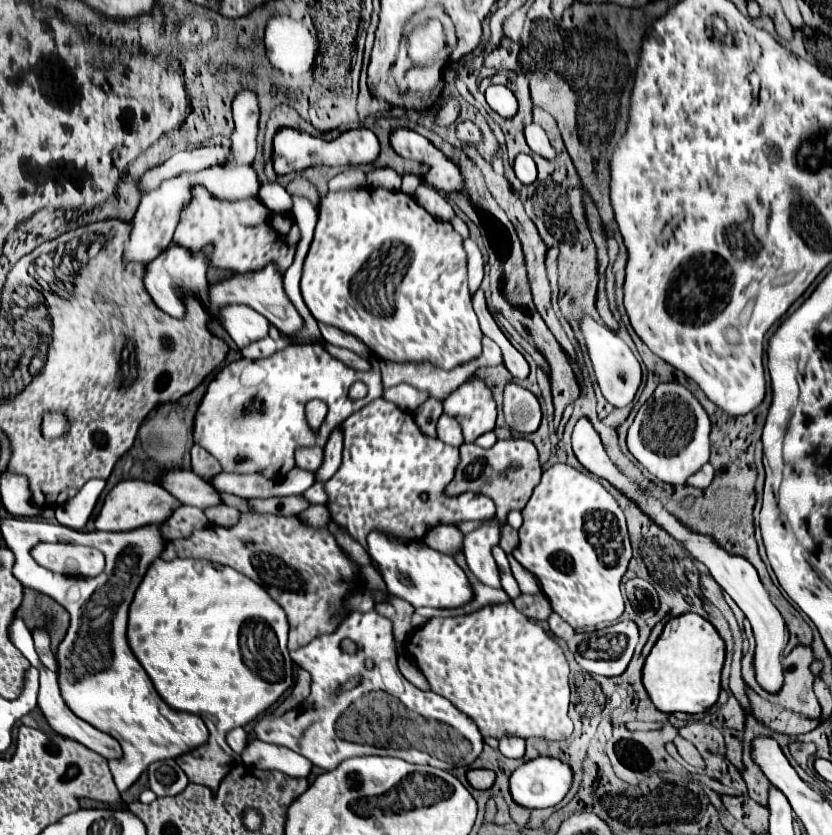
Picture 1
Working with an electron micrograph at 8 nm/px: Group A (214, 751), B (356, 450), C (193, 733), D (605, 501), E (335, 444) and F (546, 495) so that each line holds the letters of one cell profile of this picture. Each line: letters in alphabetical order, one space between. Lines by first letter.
A
B
C
D F
E

